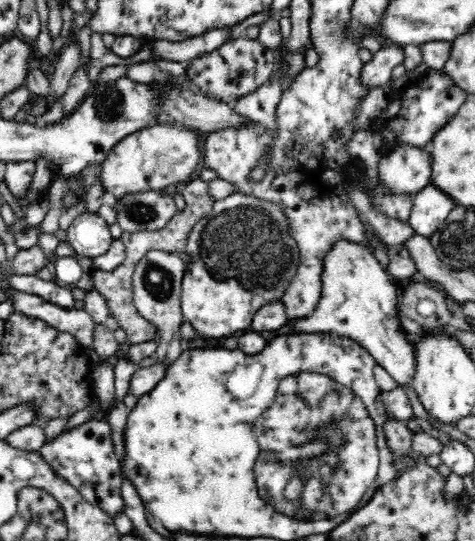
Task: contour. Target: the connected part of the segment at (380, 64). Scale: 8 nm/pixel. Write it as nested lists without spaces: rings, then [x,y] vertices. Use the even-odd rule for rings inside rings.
[[[398,45],[382,47],[371,56],[371,59],[362,66],[362,84],[376,88],[382,83],[390,83],[392,70],[404,63],[404,49]]]

